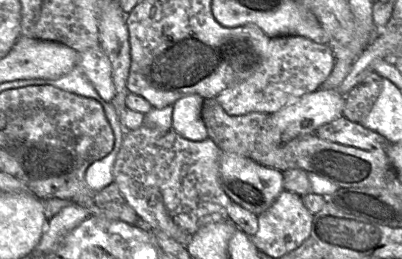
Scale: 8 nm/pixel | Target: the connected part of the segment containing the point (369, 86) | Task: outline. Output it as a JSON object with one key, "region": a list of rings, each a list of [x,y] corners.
{"region":[[[370,71],[346,95],[343,117],[361,123],[373,107],[382,87],[379,74]]]}

